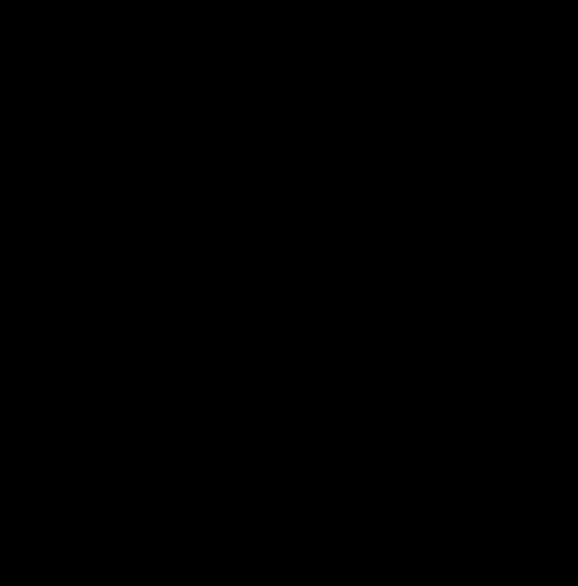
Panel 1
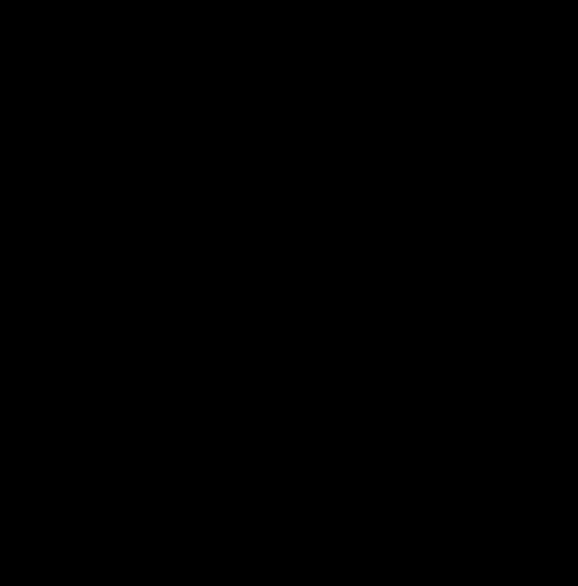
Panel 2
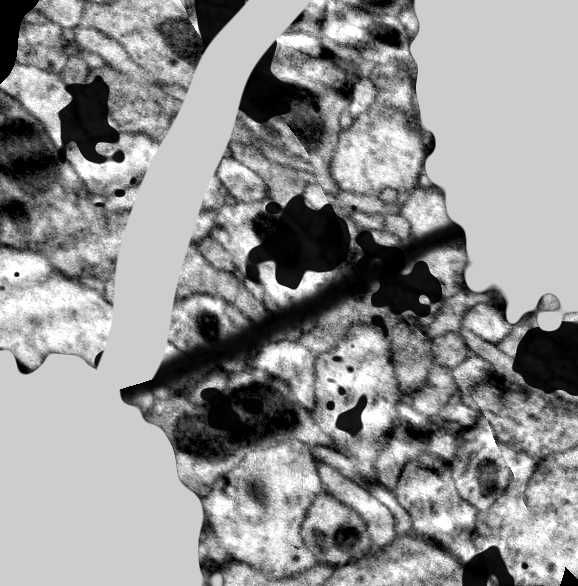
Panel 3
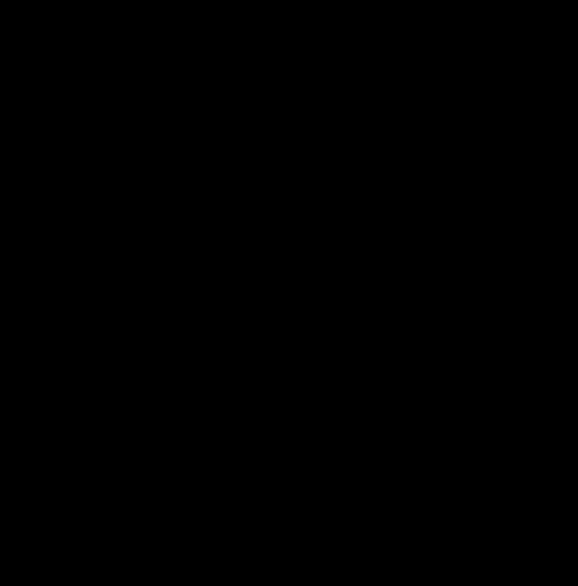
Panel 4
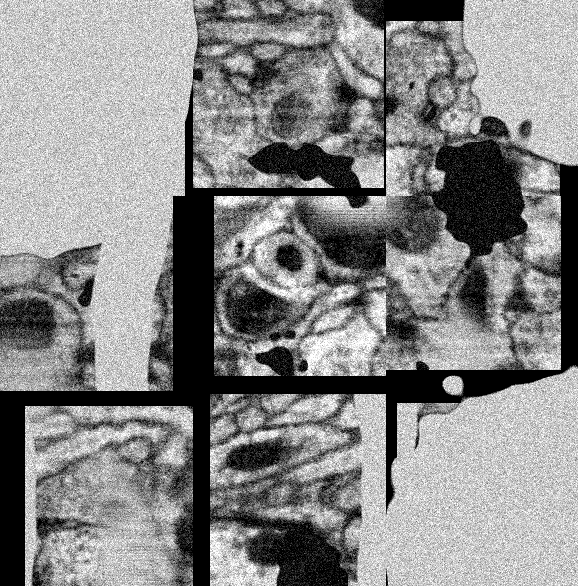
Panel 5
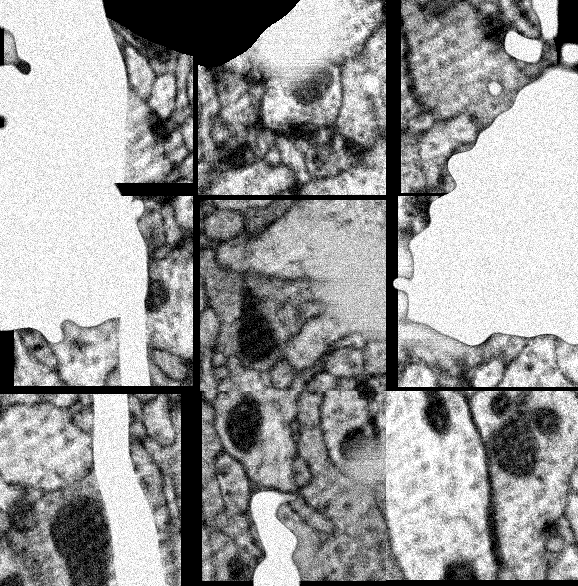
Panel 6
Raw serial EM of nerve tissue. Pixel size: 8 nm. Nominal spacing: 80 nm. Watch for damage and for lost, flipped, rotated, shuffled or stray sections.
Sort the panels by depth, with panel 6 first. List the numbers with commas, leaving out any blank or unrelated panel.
6, 3, 5

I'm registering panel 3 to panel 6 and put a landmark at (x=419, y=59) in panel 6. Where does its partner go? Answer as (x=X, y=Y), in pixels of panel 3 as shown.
(x=448, y=572)

